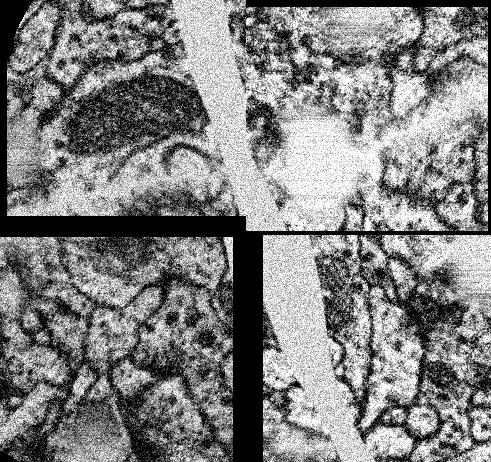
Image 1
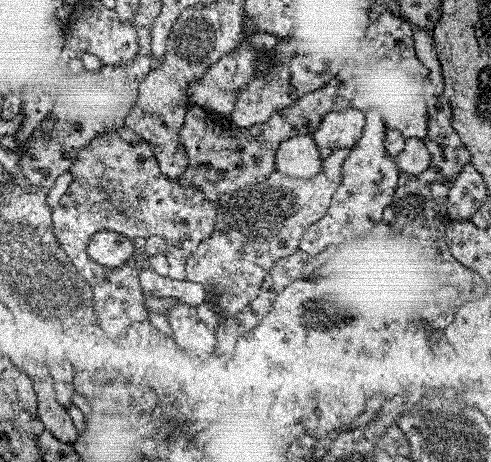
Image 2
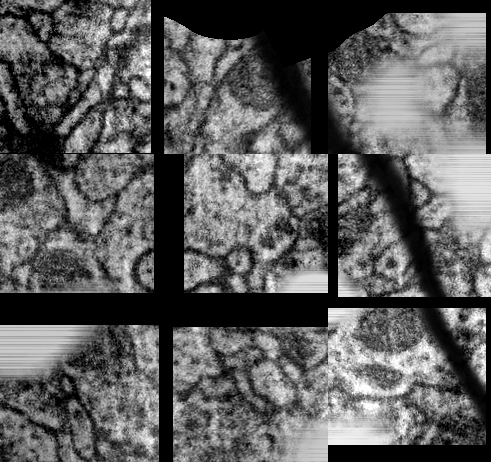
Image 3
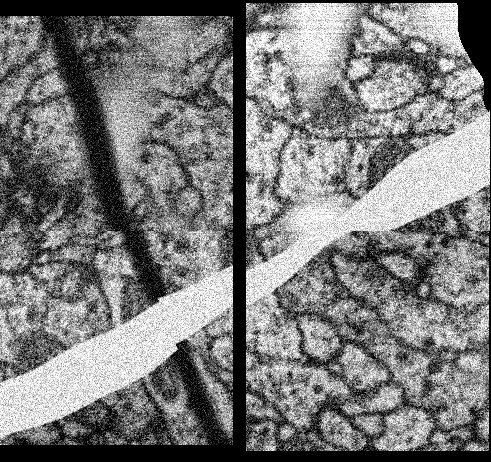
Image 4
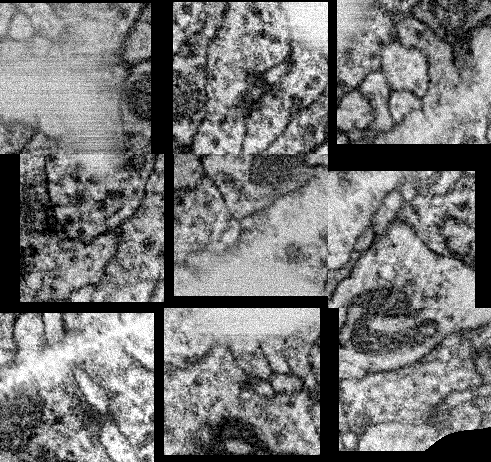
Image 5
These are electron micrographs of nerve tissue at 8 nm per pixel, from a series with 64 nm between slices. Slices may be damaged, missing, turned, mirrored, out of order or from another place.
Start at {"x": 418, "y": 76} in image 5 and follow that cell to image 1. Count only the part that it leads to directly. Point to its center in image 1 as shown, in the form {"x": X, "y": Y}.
{"x": 383, "y": 441}

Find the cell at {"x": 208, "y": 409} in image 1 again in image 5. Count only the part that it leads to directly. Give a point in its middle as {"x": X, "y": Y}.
{"x": 249, "y": 177}

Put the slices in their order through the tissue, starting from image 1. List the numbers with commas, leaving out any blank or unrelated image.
1, 2, 3, 4, 5

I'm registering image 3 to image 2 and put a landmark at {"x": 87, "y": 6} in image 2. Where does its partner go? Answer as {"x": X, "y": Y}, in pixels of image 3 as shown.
{"x": 138, "y": 38}

